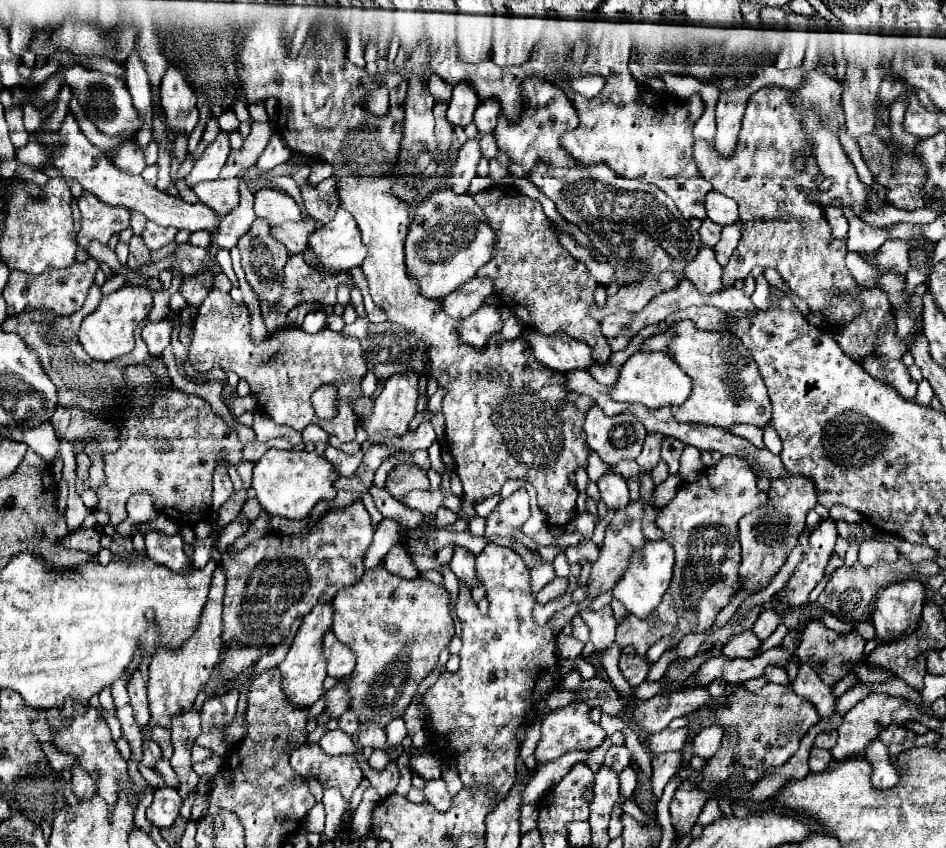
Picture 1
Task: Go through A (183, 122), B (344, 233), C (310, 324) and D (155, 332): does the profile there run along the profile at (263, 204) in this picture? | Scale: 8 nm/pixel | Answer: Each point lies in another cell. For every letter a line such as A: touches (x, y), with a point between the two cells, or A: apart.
A: apart
B: apart
C: apart
D: apart

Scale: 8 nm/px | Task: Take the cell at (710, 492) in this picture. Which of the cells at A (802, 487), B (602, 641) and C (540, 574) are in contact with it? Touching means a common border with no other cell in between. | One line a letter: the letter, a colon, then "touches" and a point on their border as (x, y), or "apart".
A: touches (739, 541)
B: touches (615, 632)
C: apart

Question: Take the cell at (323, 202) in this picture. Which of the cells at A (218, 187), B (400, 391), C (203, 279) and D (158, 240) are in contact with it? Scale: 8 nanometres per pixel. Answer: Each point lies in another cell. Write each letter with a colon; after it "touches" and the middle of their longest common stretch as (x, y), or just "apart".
A: apart
B: apart
C: apart
D: apart

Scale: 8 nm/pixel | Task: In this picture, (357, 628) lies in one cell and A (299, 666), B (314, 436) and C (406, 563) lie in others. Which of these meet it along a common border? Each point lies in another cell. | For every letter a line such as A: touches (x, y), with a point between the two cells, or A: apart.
A: touches (332, 616)
B: apart
C: touches (398, 575)

